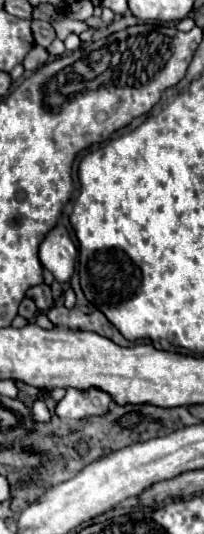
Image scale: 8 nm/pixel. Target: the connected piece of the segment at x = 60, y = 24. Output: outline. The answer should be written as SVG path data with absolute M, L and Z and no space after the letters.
M62 16L54 22L54 30L56 30L56 36L60 40L66 40L68 34L80 34L84 30L88 30L88 24L86 22L80 22L80 20L72 20L68 16Z

